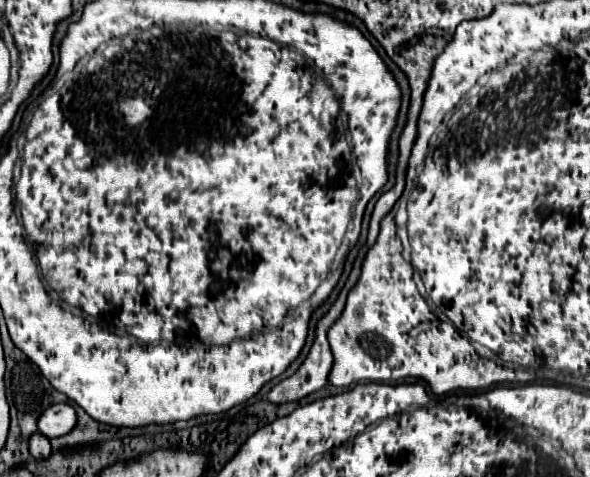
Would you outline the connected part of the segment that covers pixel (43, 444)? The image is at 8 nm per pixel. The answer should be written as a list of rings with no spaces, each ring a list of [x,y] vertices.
[[[36,431],[36,433],[30,437],[30,455],[32,455],[34,459],[44,459],[44,457],[48,457],[48,455],[50,455],[50,439]]]

